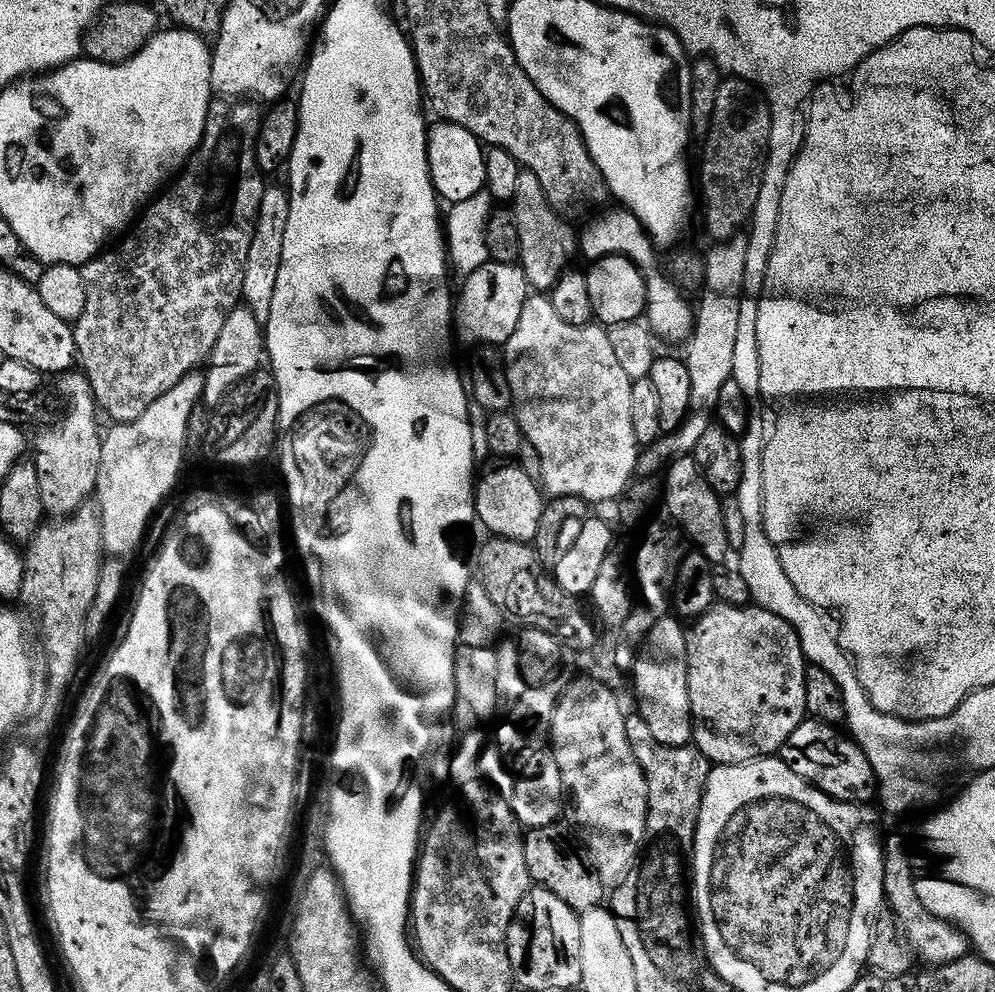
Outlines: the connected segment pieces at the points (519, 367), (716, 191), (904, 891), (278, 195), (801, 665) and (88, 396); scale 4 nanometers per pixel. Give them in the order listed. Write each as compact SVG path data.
M529 294L522 306L522 314L518 317L518 326L514 326L514 334L502 346L504 354L504 373L510 382L510 394L512 395L511 411L516 417L516 425L520 428L521 437L538 450L538 458L542 462L542 474L539 483L543 491L549 497L577 496L589 502L595 500L615 501L627 489L634 473L638 468L638 445L634 438L634 426L630 422L630 386L632 379L622 370L614 349L610 347L610 338L607 331L599 323L583 324L582 326L570 326L554 310L551 299L544 294Z
M738 76L721 79L718 95L712 103L712 120L708 123L708 136L702 141L704 157L700 160L700 196L704 199L704 228L713 236L713 241L729 240L749 223L762 182L764 159L768 156L771 125L768 102L752 81L741 80Z
M892 836L883 841L884 861L882 862L882 886L884 898L891 915L894 917L899 931L909 948L913 949L921 965L935 966L949 964L958 958L969 955L970 945L967 936L954 924L930 914L916 893L916 876L912 872L912 864L908 861L908 852L904 849L904 840L900 836Z
M269 183L262 190L262 202L258 202L258 214L254 222L254 238L250 238L250 250L246 253L246 270L242 270L243 307L254 314L258 321L265 321L270 314L270 302L274 298L274 281L278 278L278 266L282 262L282 238L286 231L286 218L290 218L290 198L283 183Z
M716 602L687 625L684 637L694 747L712 764L741 764L779 753L786 738L806 718L806 661L794 626L752 602L742 606Z
M71 368L64 373L61 373L57 377L57 388L59 394L66 400L68 410L66 414L57 422L53 421L50 425L43 427L39 432L41 432L36 438L36 456L32 458L32 463L36 468L36 473L38 474L38 488L39 488L39 498L42 499L43 508L45 513L52 517L53 519L60 519L63 516L68 516L70 513L75 512L79 507L81 507L85 500L84 498L88 497L95 491L96 480L97 480L97 470L98 464L101 462L101 442L102 434L100 429L96 424L96 416L98 417L98 405L96 400L93 398L93 390L89 384L89 380L84 376L83 371L80 371L76 368Z

